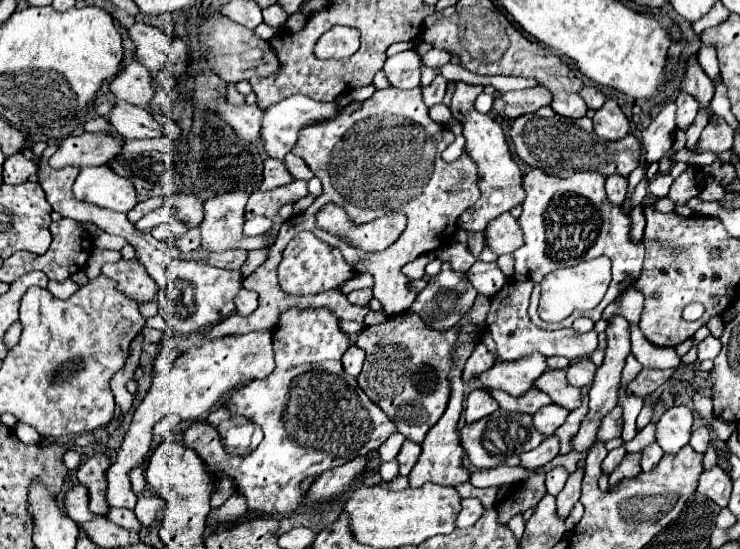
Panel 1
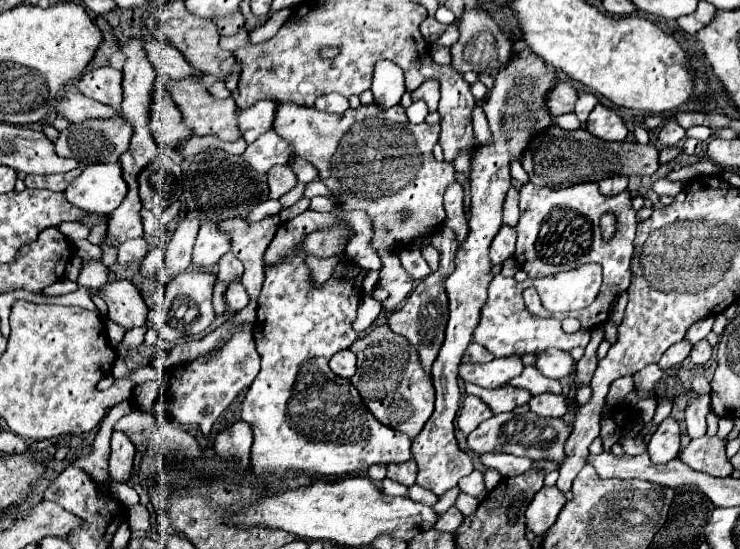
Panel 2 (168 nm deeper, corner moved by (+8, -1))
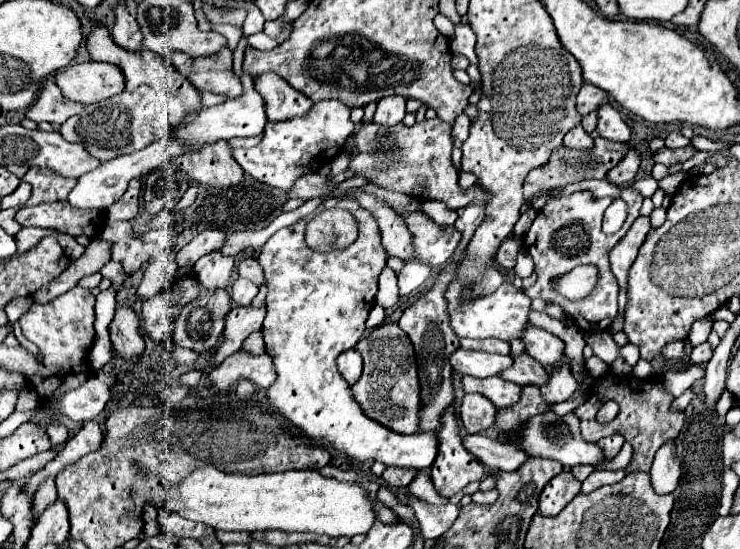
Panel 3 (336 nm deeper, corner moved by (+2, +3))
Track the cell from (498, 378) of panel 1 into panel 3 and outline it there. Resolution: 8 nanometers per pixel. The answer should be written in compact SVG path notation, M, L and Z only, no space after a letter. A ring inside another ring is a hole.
M457 349L451 355L451 365L457 373L461 375L471 375L471 377L493 377L499 375L501 371L509 369L513 365L511 355L493 355L493 353L483 353L483 351L465 351Z

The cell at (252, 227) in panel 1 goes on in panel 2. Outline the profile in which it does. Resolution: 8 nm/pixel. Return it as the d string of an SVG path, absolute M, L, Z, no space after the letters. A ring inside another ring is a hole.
M265 201L265 203L261 203L261 205L257 205L255 209L253 209L253 213L249 215L249 219L247 221L261 221L261 219L265 219L265 217L269 217L269 215L279 215L281 213L281 203L279 201Z

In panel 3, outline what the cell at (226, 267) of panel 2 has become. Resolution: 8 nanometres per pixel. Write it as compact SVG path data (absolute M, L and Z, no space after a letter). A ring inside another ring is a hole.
M243 259L237 267L237 273L239 273L239 277L253 281L255 285L265 283L265 277L263 277L263 271L261 271L261 265L257 263L257 259Z

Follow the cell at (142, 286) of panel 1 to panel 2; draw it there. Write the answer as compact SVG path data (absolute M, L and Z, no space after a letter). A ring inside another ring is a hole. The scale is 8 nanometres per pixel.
M119 279L107 283L99 293L109 307L107 317L117 325L121 325L125 331L145 325L147 305L131 281Z

